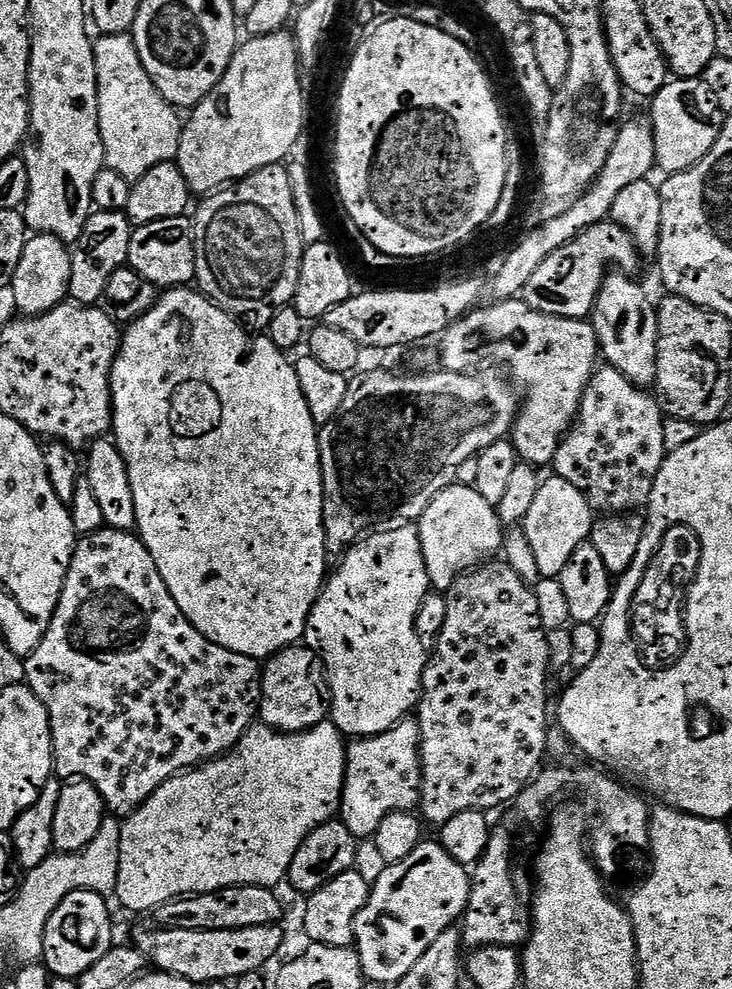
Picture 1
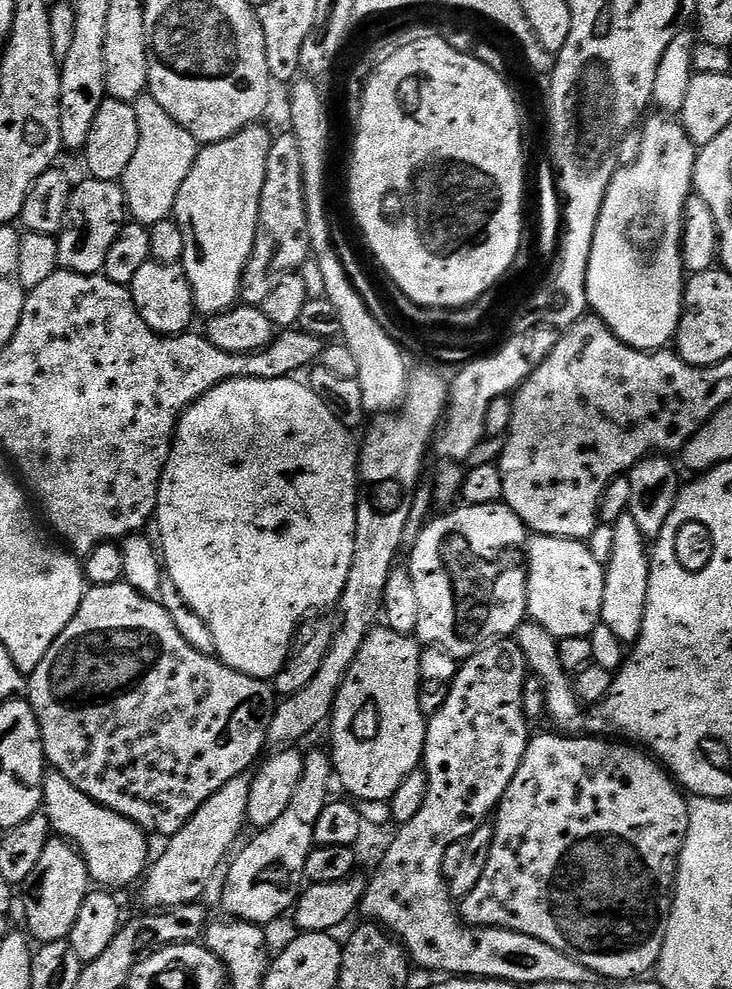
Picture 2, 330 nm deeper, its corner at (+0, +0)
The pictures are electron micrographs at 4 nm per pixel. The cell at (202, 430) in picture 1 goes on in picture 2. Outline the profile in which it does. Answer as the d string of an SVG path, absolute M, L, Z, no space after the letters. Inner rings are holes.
M242 378L227 380L214 390L210 390L196 404L192 404L180 415L176 424L176 436L172 439L170 458L164 467L158 490L158 502L154 517L154 528L160 531L158 547L162 553L167 579L178 586L178 594L186 598L190 610L210 626L214 634L216 656L223 664L247 676L257 676L259 680L274 678L288 661L292 637L302 621L315 608L339 605L340 595L346 586L346 577L354 562L354 538L356 537L356 497L358 495L358 440L353 429L342 426L334 414L314 394L314 390L300 378L283 380L263 380L262 378Z

